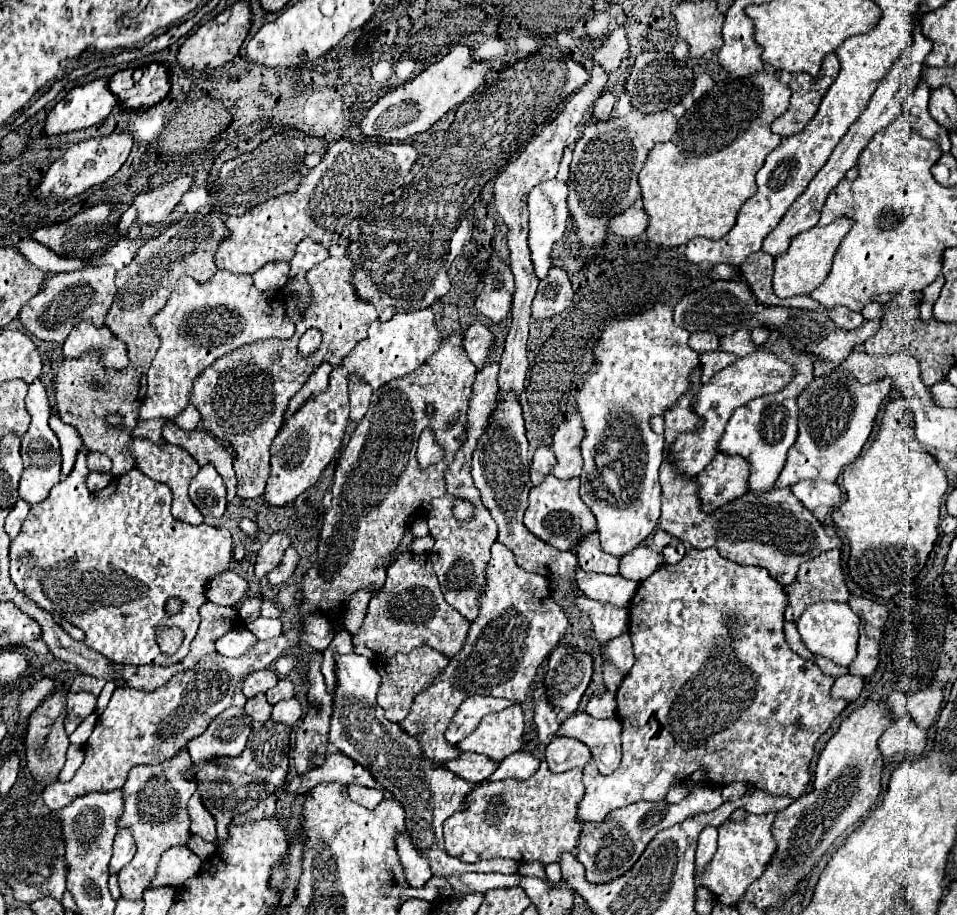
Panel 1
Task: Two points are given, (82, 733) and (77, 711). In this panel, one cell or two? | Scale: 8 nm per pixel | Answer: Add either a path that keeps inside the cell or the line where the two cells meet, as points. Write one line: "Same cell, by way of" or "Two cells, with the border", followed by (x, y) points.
Two cells, with the border (68, 735), (72, 735), (73, 732), (79, 727), (79, 725), (86, 717), (90, 716), (94, 711), (97, 711)

